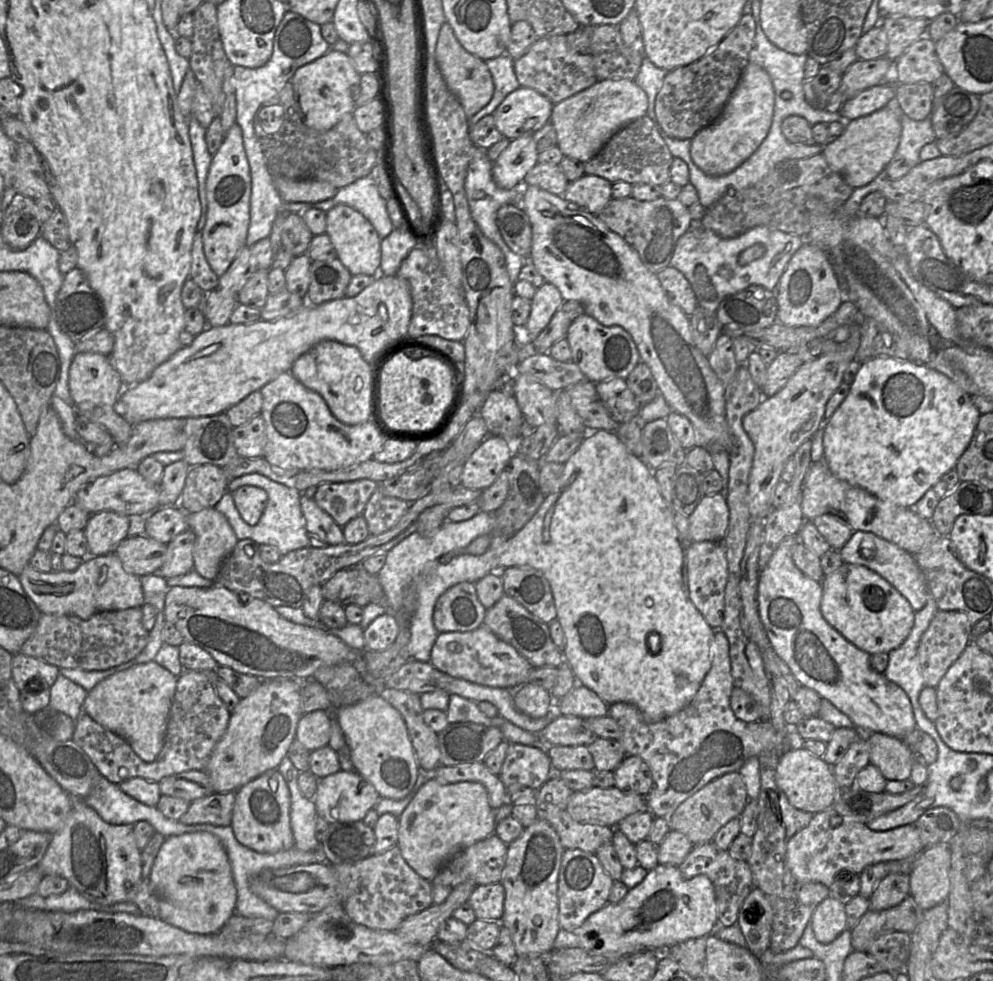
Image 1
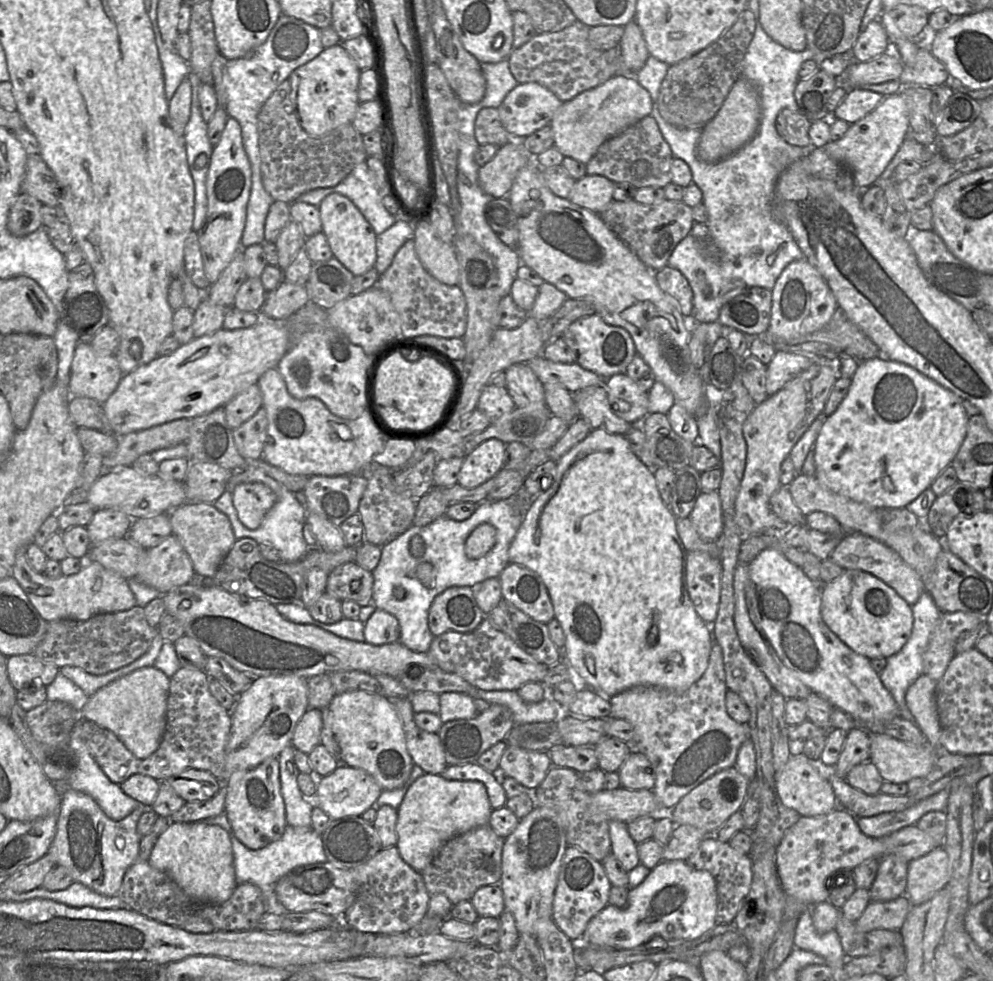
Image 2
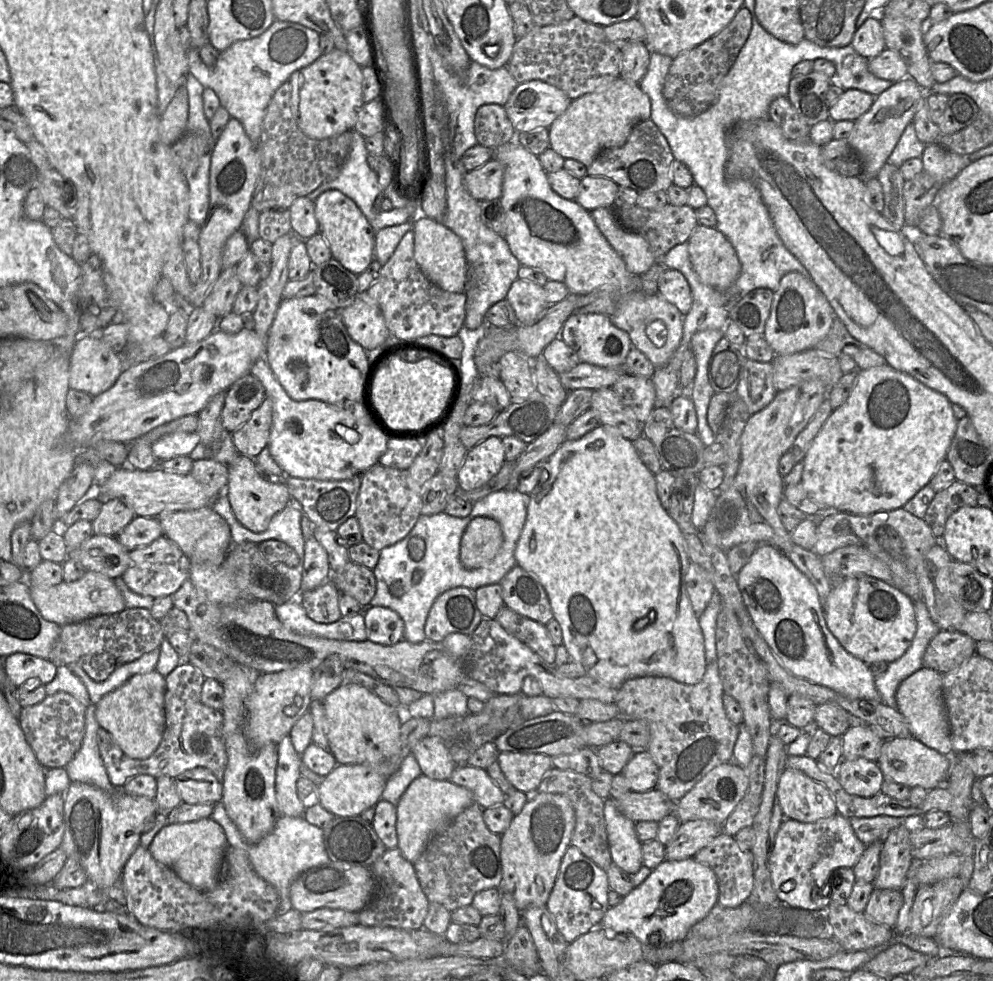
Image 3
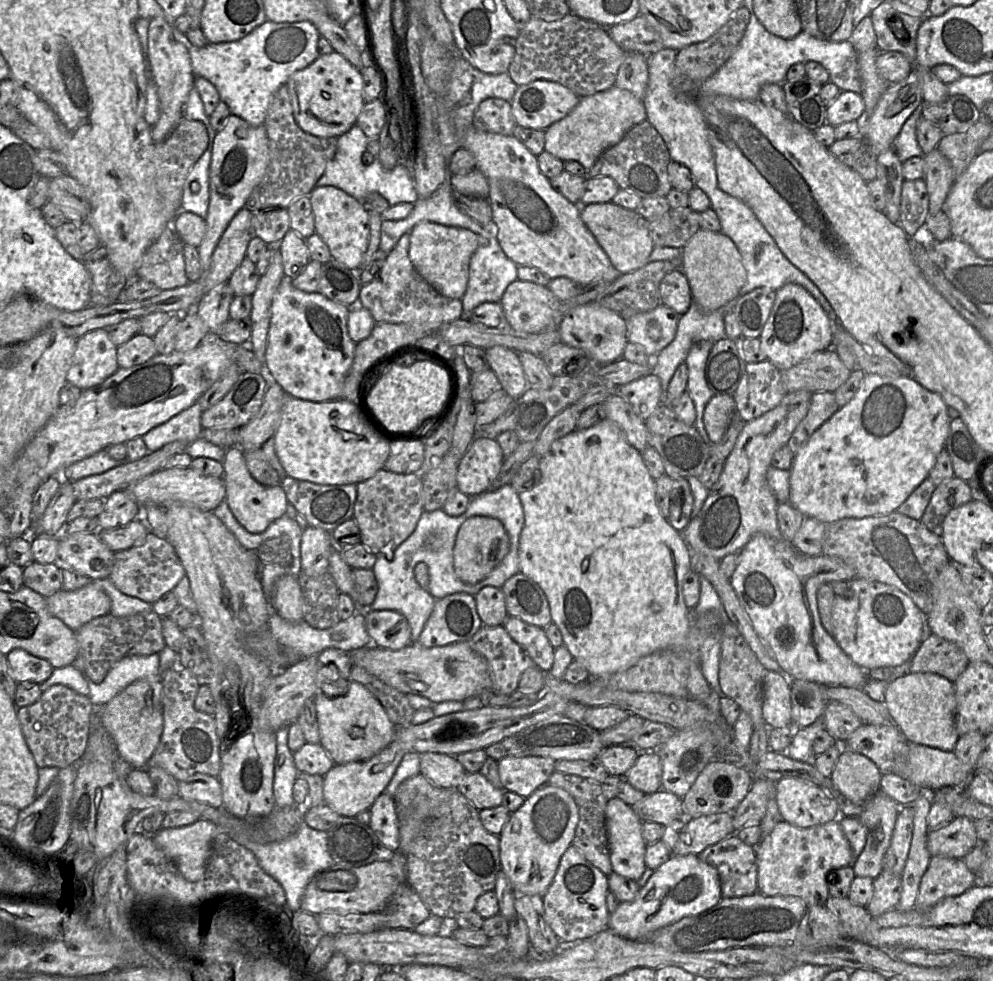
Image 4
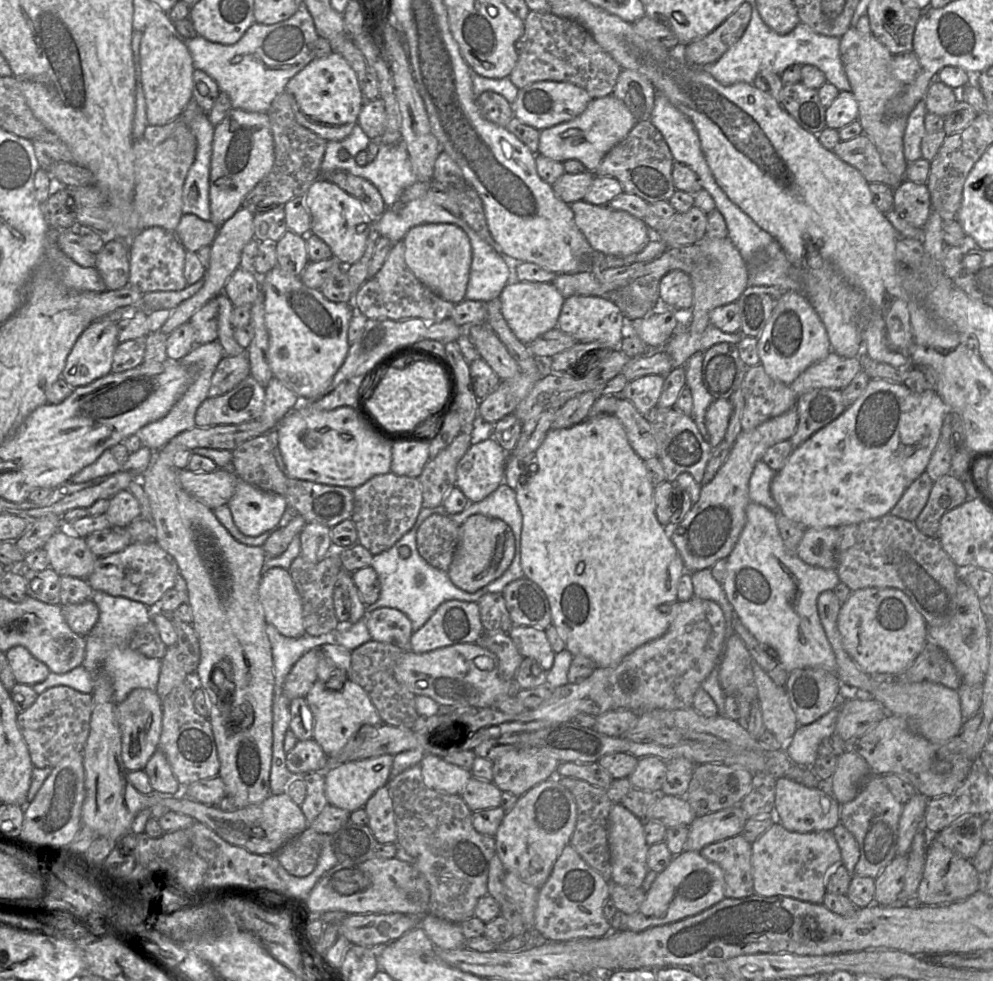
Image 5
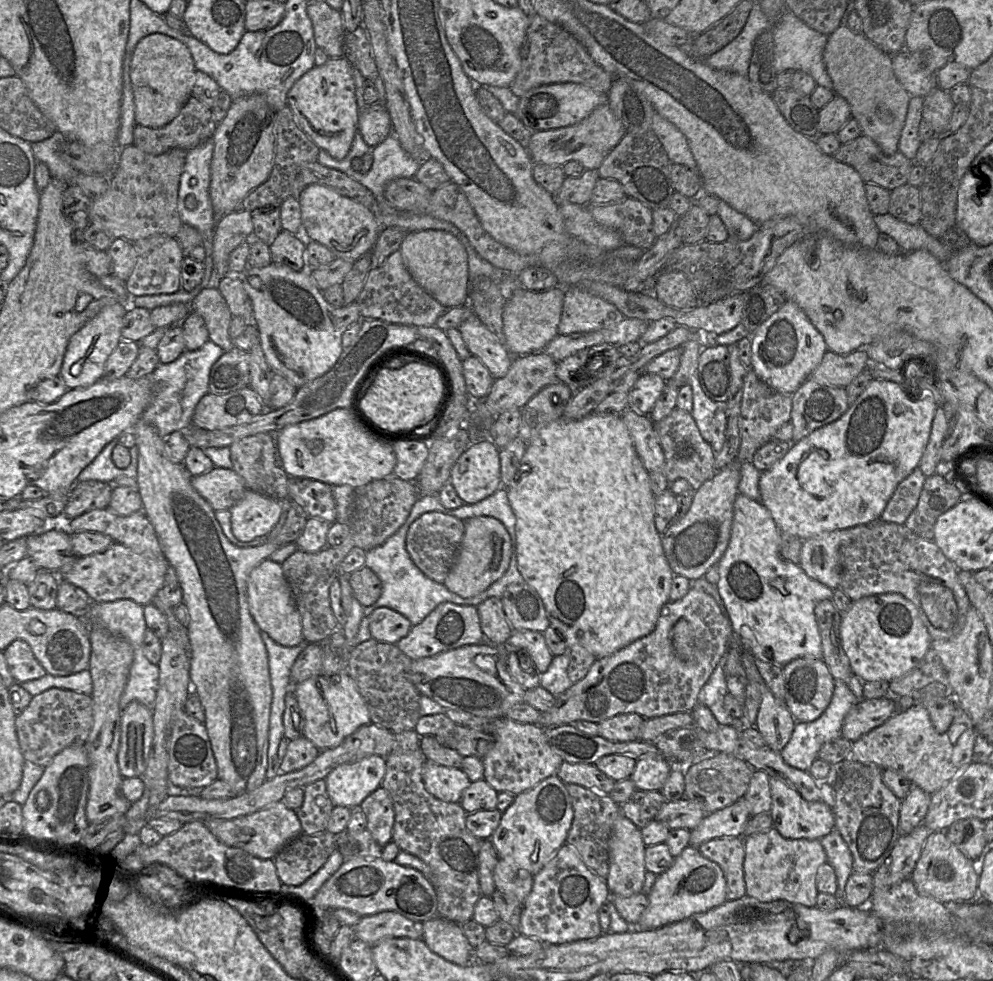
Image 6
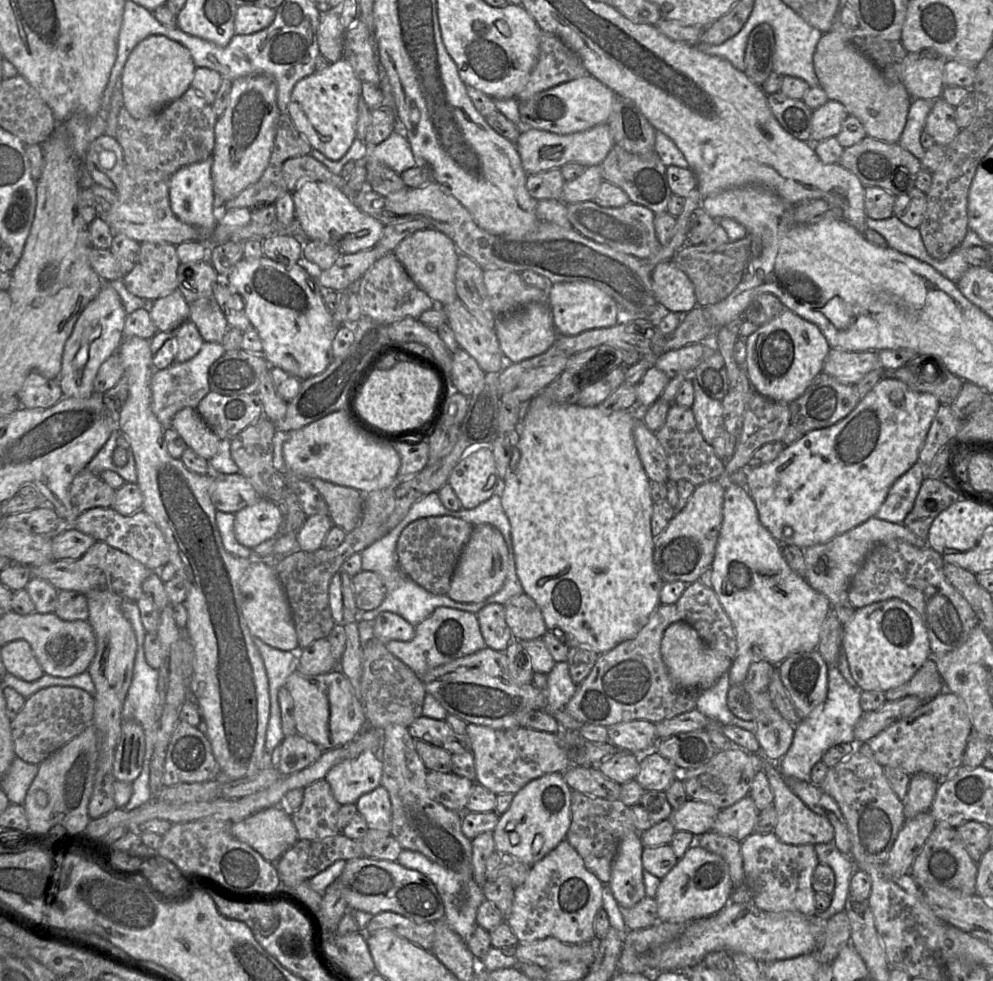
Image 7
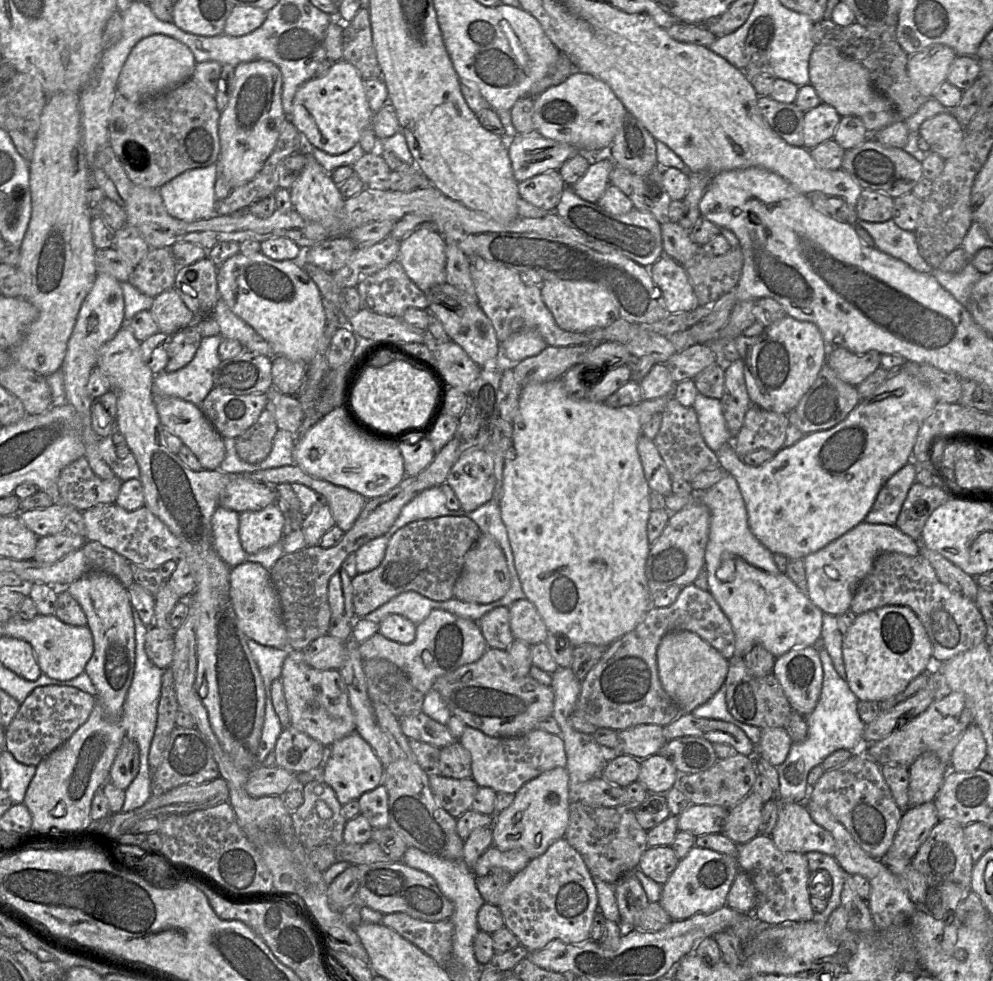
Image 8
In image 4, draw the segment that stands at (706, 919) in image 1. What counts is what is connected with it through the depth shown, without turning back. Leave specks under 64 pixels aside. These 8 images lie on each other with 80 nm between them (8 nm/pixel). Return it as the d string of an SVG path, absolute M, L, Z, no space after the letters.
M672 855L654 871L633 900L620 903L609 915L608 928L629 940L645 940L660 928L707 911L721 899L720 877L716 868L703 862L698 855Z

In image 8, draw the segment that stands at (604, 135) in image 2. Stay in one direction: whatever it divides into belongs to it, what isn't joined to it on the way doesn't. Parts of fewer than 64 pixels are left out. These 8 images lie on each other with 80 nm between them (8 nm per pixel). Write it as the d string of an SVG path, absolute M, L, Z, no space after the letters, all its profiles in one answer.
M537 131L517 134L507 149L518 183L551 170L558 171L566 160L581 153L576 147L545 138Z

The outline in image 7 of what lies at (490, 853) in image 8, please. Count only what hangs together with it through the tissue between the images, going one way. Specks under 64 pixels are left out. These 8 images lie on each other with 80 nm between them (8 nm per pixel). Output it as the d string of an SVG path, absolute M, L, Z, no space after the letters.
M495 850L486 861L486 879L494 882L500 877L507 877L516 888L523 884L530 867L506 852Z

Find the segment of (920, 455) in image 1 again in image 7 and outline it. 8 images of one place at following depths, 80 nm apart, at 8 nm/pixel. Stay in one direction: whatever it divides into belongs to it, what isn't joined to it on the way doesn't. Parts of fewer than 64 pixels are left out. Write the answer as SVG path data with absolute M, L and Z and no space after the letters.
M889 377L882 378L866 396L860 400L855 409L840 422L830 427L815 429L804 434L798 441L789 446L785 446L778 457L772 462L757 468L745 467L747 490L756 505L759 520L780 545L795 545L806 549L814 545L824 544L834 537L844 534L870 518L875 517L893 483L917 463L920 450L926 440L939 405L938 399L931 393L914 391L906 383L897 379Z

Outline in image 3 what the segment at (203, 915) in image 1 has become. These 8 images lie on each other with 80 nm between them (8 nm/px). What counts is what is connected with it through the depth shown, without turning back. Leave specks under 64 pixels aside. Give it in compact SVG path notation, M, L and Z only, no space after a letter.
M211 818L168 824L156 834L149 847L155 860L171 868L184 882L200 891L211 891L217 886L227 849L223 828Z

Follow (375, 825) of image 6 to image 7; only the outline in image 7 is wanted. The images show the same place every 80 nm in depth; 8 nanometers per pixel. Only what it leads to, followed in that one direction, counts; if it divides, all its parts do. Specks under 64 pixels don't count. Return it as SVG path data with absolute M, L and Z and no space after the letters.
M380 785L363 794L356 802L358 812L366 820L369 829L391 831L392 807L388 791Z

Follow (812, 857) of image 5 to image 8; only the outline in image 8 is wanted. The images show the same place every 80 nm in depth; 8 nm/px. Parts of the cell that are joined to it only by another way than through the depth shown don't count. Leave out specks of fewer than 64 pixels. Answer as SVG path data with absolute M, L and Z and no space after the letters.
M759 833L750 841L738 845L737 860L755 888L753 916L761 925L776 925L786 921L810 921L815 917L808 890L811 873L805 854L779 850L770 835Z

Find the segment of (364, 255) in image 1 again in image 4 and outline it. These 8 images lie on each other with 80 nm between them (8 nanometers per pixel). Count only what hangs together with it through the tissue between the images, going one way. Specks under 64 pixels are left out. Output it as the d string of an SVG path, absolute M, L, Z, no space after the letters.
M334 186L315 187L309 195L315 233L328 246L332 259L345 265L350 270L360 267L367 250L370 236L368 208L343 190Z

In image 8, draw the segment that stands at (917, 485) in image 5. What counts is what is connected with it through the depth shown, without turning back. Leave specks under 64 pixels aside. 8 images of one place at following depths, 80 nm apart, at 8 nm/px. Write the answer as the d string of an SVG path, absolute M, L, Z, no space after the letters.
M910 461L892 475L879 491L865 521L895 526L909 489L916 482L915 462Z

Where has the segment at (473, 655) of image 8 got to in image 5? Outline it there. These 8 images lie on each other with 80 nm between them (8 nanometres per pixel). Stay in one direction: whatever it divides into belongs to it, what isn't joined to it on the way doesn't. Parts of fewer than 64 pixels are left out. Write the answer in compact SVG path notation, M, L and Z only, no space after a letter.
M449 600L440 604L428 621L419 630L412 633L408 650L425 653L455 644L475 643L483 633L477 602Z

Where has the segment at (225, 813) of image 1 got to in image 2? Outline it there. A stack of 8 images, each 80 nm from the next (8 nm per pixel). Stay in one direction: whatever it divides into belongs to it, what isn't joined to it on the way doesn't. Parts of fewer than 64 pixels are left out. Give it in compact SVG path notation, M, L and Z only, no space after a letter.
M222 787L212 798L205 801L186 802L169 817L173 823L191 823L218 816L225 811L226 791Z

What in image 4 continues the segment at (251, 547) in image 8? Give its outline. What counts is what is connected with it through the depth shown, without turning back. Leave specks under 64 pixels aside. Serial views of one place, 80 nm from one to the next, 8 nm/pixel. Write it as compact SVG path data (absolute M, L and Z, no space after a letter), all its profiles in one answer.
M238 446L226 450L222 461L223 480L226 487L226 501L237 521L250 533L264 532L275 520L282 517L287 509L288 501L285 491L279 486L267 487L258 483L250 474L244 452Z

